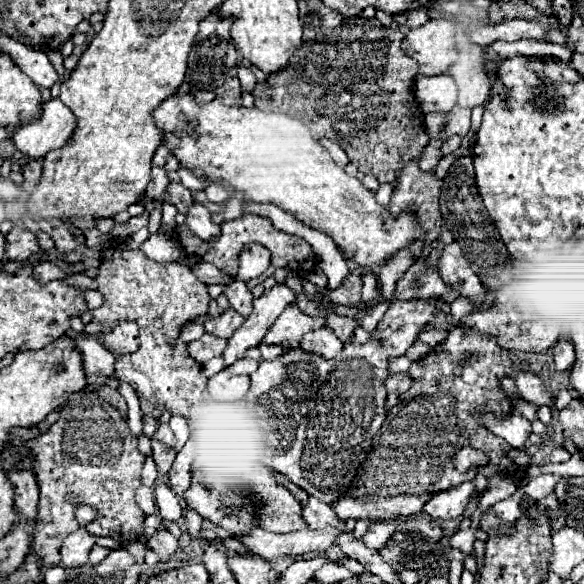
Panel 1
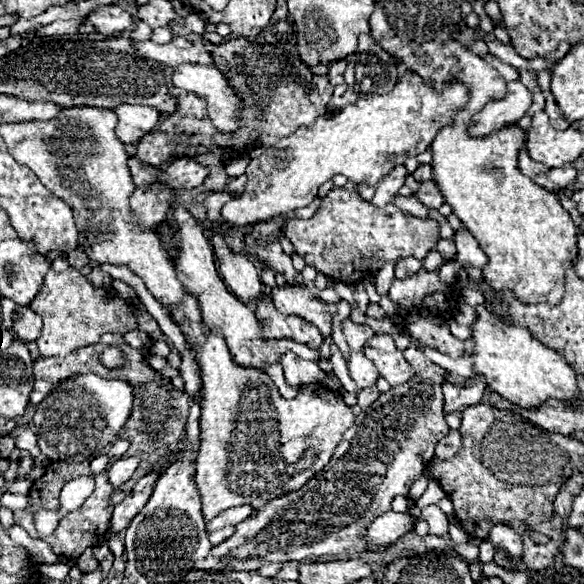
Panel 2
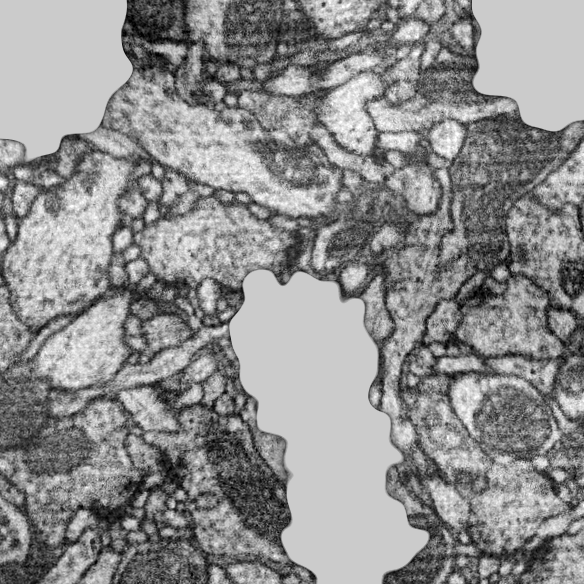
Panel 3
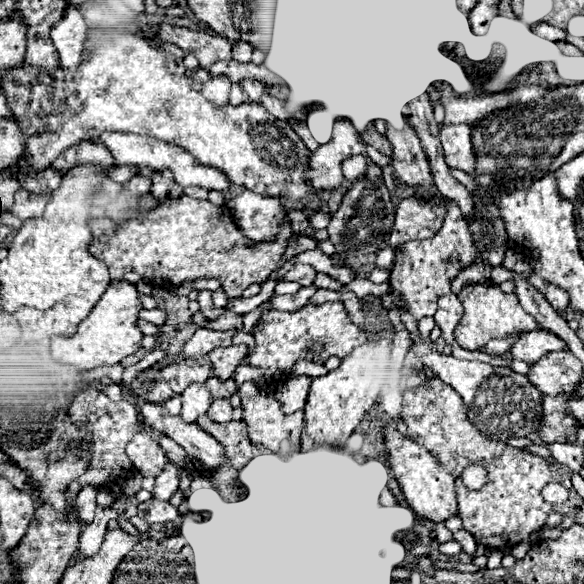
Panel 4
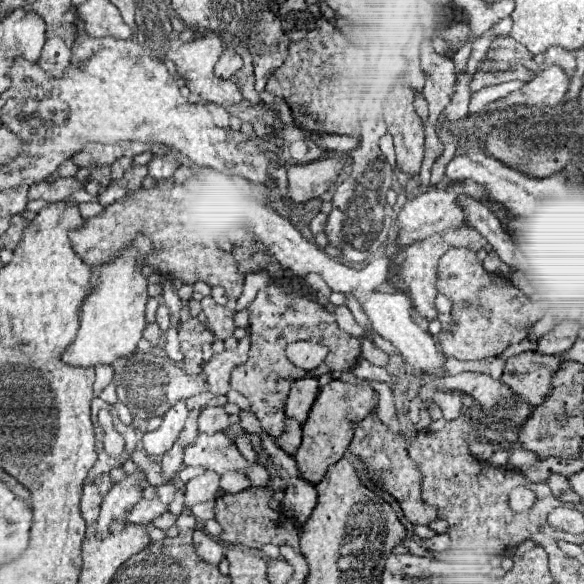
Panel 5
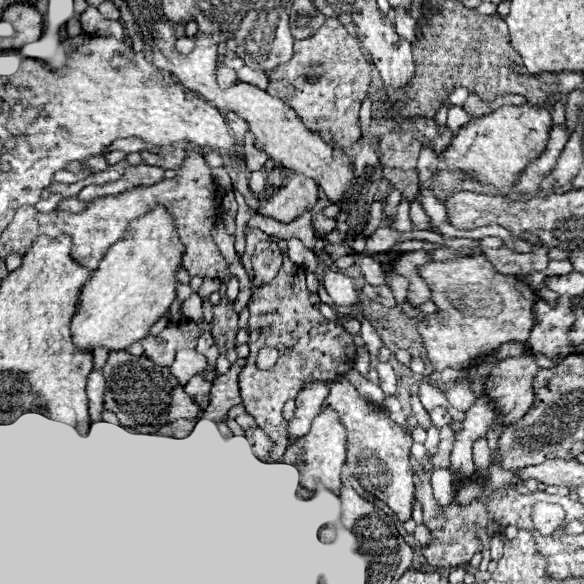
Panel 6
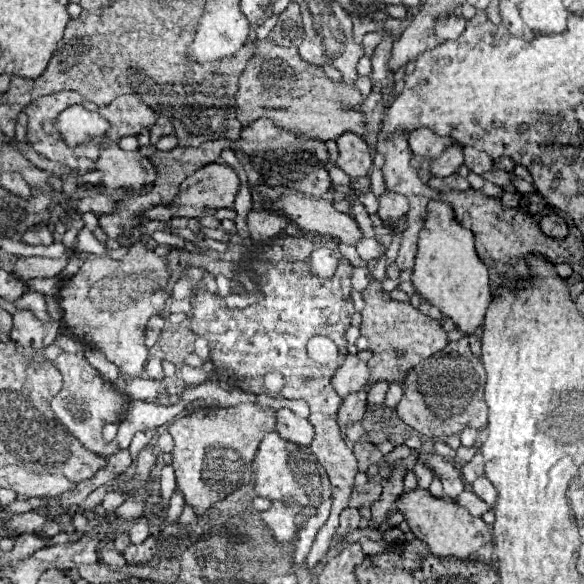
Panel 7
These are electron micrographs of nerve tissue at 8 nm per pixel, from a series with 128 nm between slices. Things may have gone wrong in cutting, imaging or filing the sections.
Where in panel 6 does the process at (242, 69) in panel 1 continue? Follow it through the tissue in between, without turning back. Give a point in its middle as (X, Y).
(226, 77)

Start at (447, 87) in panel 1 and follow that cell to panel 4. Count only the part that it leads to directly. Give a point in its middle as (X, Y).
(458, 150)

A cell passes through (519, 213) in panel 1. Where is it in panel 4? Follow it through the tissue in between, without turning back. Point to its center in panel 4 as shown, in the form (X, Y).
(573, 175)

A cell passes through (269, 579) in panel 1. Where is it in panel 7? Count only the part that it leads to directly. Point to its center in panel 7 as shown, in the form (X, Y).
(337, 583)

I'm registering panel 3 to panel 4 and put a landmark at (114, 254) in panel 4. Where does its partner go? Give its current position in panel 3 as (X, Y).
(121, 251)

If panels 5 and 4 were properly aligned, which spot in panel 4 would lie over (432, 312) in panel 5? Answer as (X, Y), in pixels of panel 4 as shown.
(433, 304)

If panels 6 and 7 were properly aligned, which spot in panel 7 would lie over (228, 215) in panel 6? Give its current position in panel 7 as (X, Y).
(373, 223)

